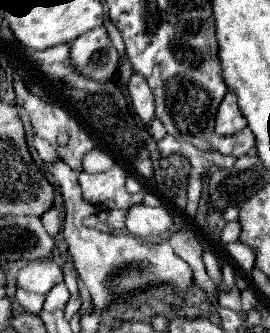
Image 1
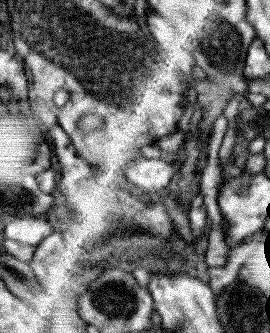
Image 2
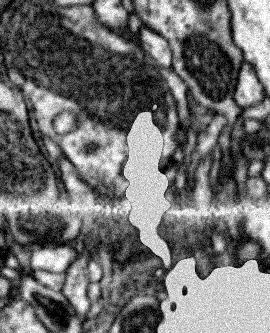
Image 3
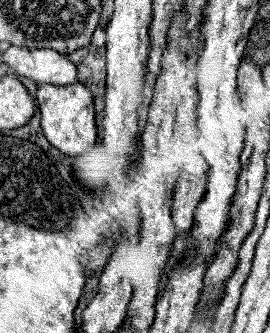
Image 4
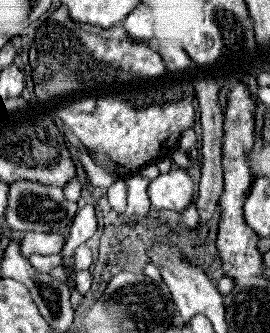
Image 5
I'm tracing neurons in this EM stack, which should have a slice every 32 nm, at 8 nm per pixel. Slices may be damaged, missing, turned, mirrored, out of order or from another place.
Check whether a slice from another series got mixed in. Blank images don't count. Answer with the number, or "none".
4

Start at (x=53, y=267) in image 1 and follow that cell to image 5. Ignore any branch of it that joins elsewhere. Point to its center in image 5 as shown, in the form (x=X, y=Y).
(x=44, y=244)

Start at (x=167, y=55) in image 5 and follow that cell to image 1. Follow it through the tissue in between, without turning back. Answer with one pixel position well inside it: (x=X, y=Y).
(x=144, y=103)

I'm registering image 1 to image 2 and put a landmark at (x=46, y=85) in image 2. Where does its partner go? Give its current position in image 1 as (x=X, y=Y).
(x=48, y=126)

